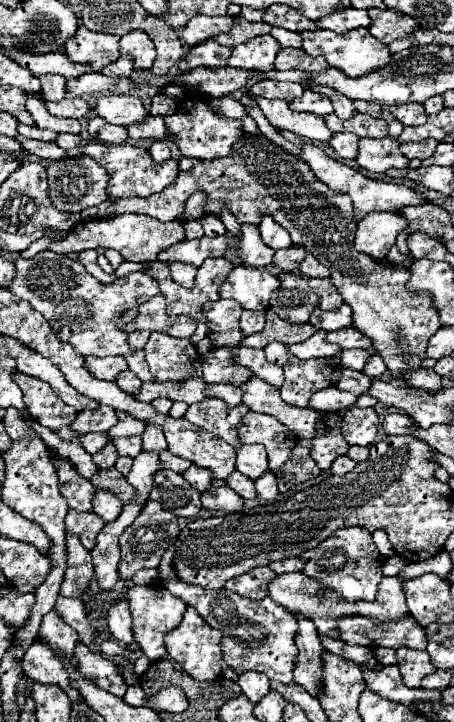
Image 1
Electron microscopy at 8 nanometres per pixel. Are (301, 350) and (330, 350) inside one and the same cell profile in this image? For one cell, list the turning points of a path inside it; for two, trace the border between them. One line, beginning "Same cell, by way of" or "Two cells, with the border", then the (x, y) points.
Same cell, by way of (315, 353)

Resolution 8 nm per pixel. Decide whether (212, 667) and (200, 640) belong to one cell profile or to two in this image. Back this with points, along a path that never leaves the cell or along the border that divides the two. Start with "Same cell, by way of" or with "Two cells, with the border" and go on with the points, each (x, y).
Same cell, by way of (207, 651)

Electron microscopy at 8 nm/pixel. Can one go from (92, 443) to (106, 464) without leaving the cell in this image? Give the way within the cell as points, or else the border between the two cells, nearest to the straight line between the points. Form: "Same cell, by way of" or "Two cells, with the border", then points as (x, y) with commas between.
Two cells, with the border (92, 455), (102, 450), (102, 448), (105, 448), (106, 444), (108, 444), (108, 442), (111, 441)

